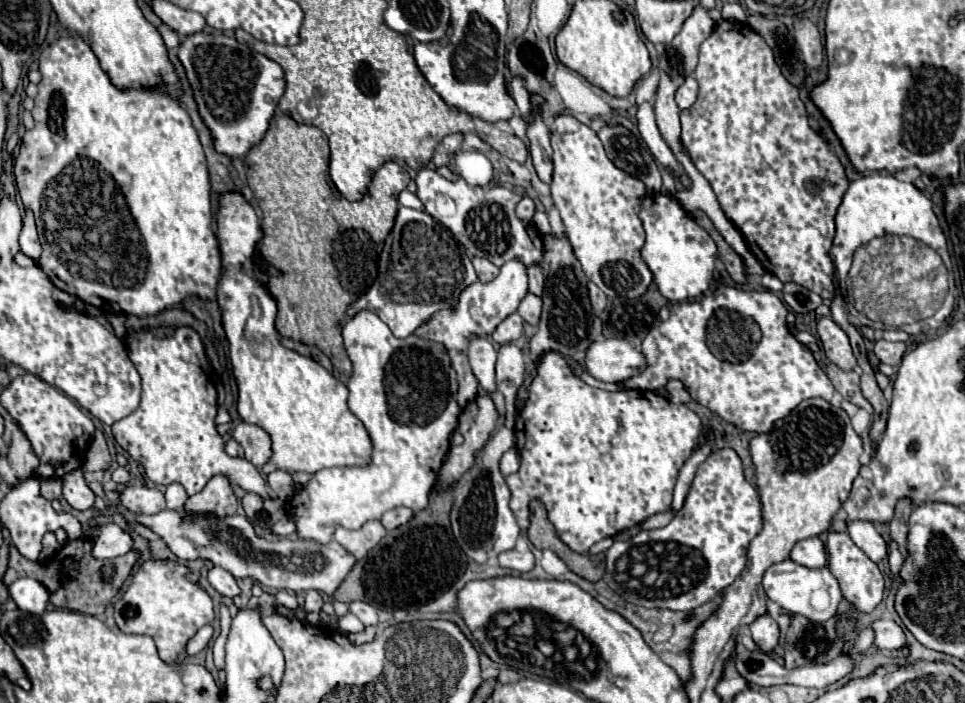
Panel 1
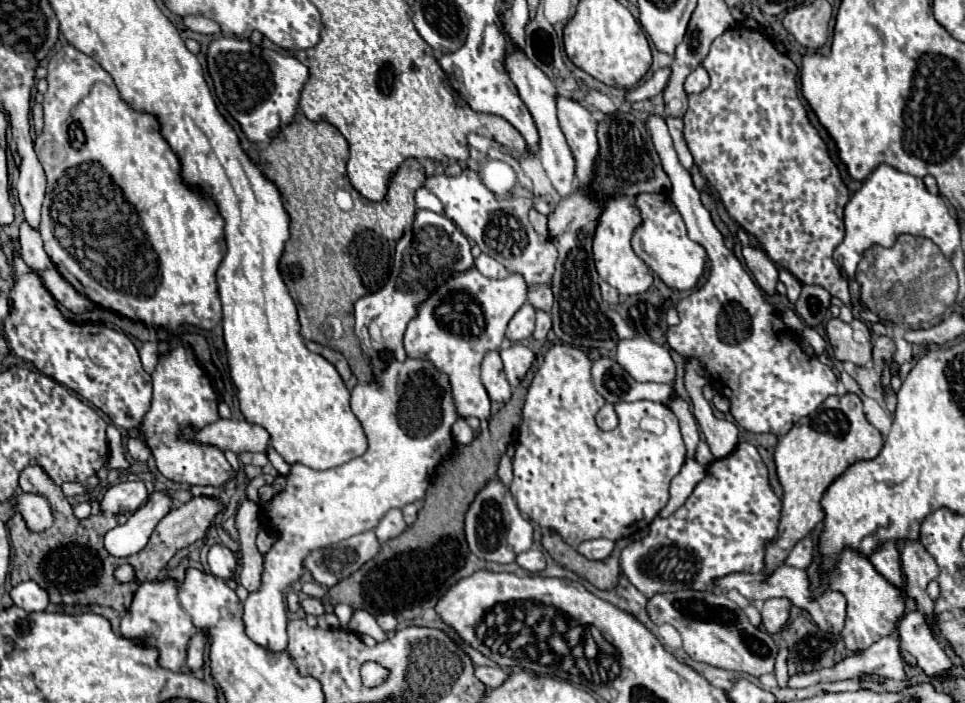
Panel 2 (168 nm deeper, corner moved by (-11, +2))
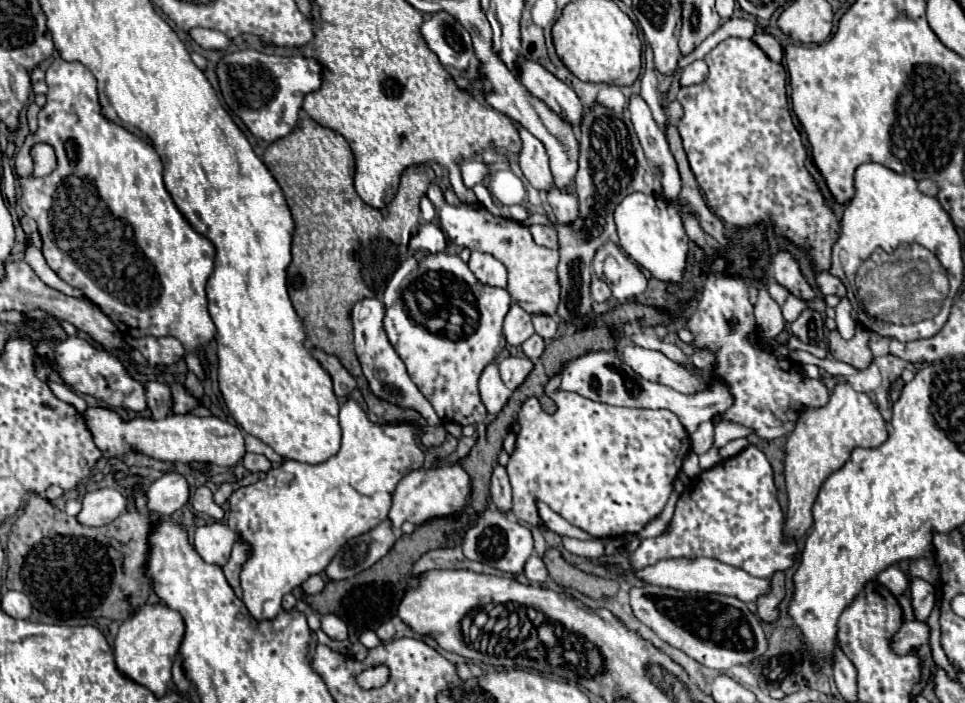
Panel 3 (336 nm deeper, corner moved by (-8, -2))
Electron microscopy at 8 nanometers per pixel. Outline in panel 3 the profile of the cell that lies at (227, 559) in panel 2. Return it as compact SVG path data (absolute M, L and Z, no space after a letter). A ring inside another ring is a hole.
M212 522L212 524L200 526L196 530L194 548L204 558L204 562L224 566L230 558L232 544L236 538L238 538L238 534L232 532L226 524Z

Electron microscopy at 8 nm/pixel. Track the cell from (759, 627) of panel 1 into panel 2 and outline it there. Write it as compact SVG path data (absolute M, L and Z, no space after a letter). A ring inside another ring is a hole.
M771 598L771 600L765 600L763 602L763 608L761 608L763 628L769 634L779 632L785 626L785 622L789 620L789 608L791 608L791 602L787 598Z

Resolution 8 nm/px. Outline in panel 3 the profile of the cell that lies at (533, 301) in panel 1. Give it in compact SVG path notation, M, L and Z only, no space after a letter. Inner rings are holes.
M532 334L532 336L522 344L522 350L524 350L524 354L526 354L530 360L540 358L540 354L542 354L542 350L544 350L544 338L538 336L538 334Z

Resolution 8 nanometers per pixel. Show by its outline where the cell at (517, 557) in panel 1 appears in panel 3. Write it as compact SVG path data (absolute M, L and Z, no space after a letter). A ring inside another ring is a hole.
M532 554L532 556L528 558L528 562L526 562L526 566L524 566L524 574L526 574L526 578L532 580L532 582L544 582L544 580L548 578L548 570L546 570L542 558L536 556L536 554Z

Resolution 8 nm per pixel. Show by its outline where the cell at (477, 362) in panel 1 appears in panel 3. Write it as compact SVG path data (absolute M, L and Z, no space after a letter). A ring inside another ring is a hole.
M496 362L488 364L480 374L480 396L482 396L486 410L490 414L498 414L504 408L504 404L508 402L510 394L512 392L506 388L506 384L502 382L502 378L498 374Z

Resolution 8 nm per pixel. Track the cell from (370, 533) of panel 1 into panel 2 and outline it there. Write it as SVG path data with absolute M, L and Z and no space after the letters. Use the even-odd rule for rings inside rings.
M393 508L385 514L385 518L379 522L379 526L373 530L379 538L379 542L387 542L389 538L395 538L397 534L401 534L403 530L407 528L405 520L403 520L403 514L399 508Z

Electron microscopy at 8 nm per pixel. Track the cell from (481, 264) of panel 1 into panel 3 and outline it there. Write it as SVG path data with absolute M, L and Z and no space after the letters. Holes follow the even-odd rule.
M472 252L468 266L480 282L506 288L506 268L494 256L484 252Z

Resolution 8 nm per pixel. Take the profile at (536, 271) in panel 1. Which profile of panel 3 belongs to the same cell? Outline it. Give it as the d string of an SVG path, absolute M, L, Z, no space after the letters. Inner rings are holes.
M534 314L534 316L532 316L532 324L534 324L536 332L538 332L544 340L552 340L552 336L556 334L556 318L554 318L554 316Z

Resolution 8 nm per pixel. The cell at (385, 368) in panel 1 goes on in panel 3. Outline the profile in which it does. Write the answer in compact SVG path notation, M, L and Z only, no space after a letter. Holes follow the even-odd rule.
M348 400L340 408L340 426L342 448L334 458L318 466L284 460L280 466L270 468L264 480L236 490L230 498L228 526L238 532L244 542L252 544L252 556L240 572L240 584L244 590L242 602L256 622L274 620L282 610L284 594L298 588L310 576L324 572L332 556L346 540L384 522L388 518L396 484L412 470L420 470L424 466L424 450L420 448L420 438L424 434L422 424L408 420L398 424L374 424L356 400Z

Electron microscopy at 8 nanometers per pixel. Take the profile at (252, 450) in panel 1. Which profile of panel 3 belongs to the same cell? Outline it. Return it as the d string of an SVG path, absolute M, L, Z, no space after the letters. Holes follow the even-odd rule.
M88 408L84 414L86 424L90 426L90 432L94 434L96 446L104 452L106 458L110 456L124 456L132 448L136 448L142 454L148 454L156 460L164 462L208 462L218 466L234 466L238 464L246 454L246 442L244 432L240 426L232 426L228 422L222 422L216 416L200 418L192 414L176 414L166 416L162 420L152 418L134 418L130 422L122 422L120 416L108 408Z

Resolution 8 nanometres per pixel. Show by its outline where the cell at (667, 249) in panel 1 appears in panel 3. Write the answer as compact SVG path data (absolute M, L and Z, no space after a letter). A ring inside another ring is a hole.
M634 192L618 204L618 210L614 212L614 222L620 236L620 246L636 264L646 268L654 278L662 282L678 284L684 278L688 236L684 232L680 212L674 204L666 202L662 196Z

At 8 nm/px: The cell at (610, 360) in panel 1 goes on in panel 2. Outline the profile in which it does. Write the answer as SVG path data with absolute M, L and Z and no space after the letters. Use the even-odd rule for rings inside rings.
M621 340L617 346L617 362L639 382L675 382L675 362L669 348L653 340Z

